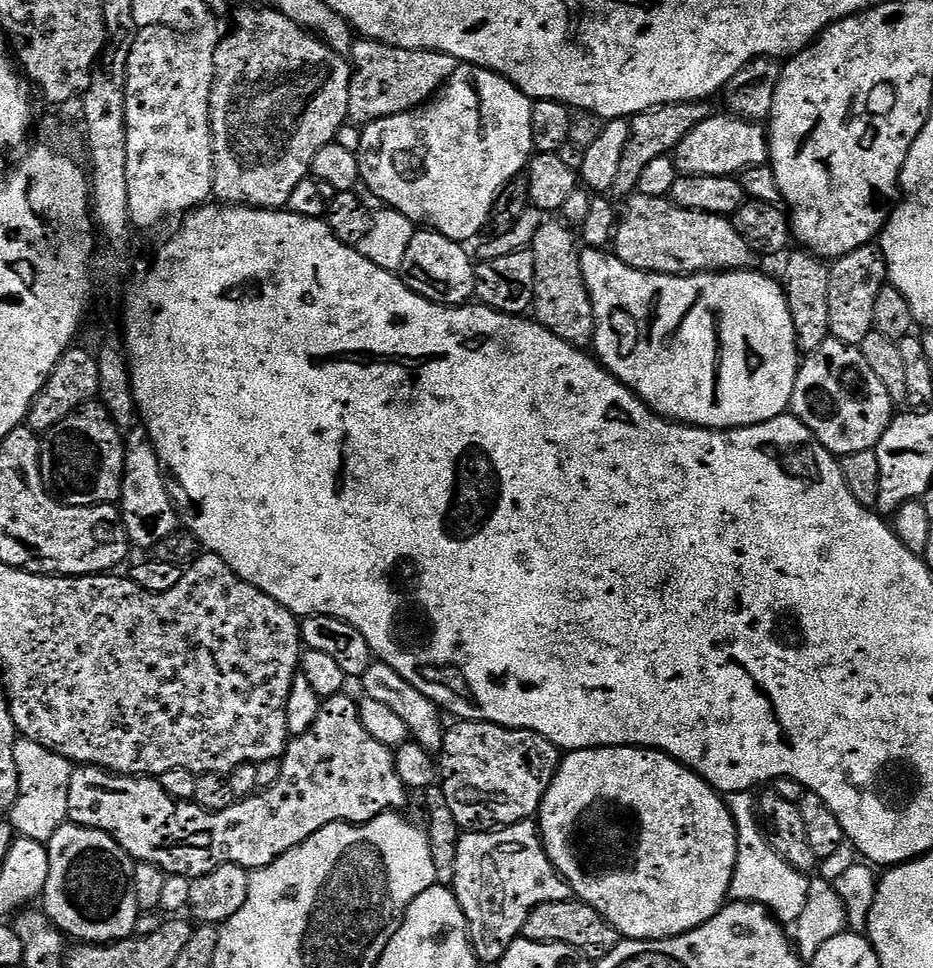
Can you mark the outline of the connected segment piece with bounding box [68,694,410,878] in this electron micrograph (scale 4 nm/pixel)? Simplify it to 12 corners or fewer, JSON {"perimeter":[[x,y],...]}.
{"perimeter":[[332,696],[221,812],[76,766],[68,820],[170,876],[255,870],[410,796]]}

